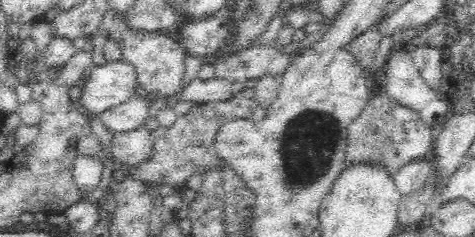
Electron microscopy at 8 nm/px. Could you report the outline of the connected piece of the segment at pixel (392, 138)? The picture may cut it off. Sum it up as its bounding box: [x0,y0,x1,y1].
[344,91,434,178]

